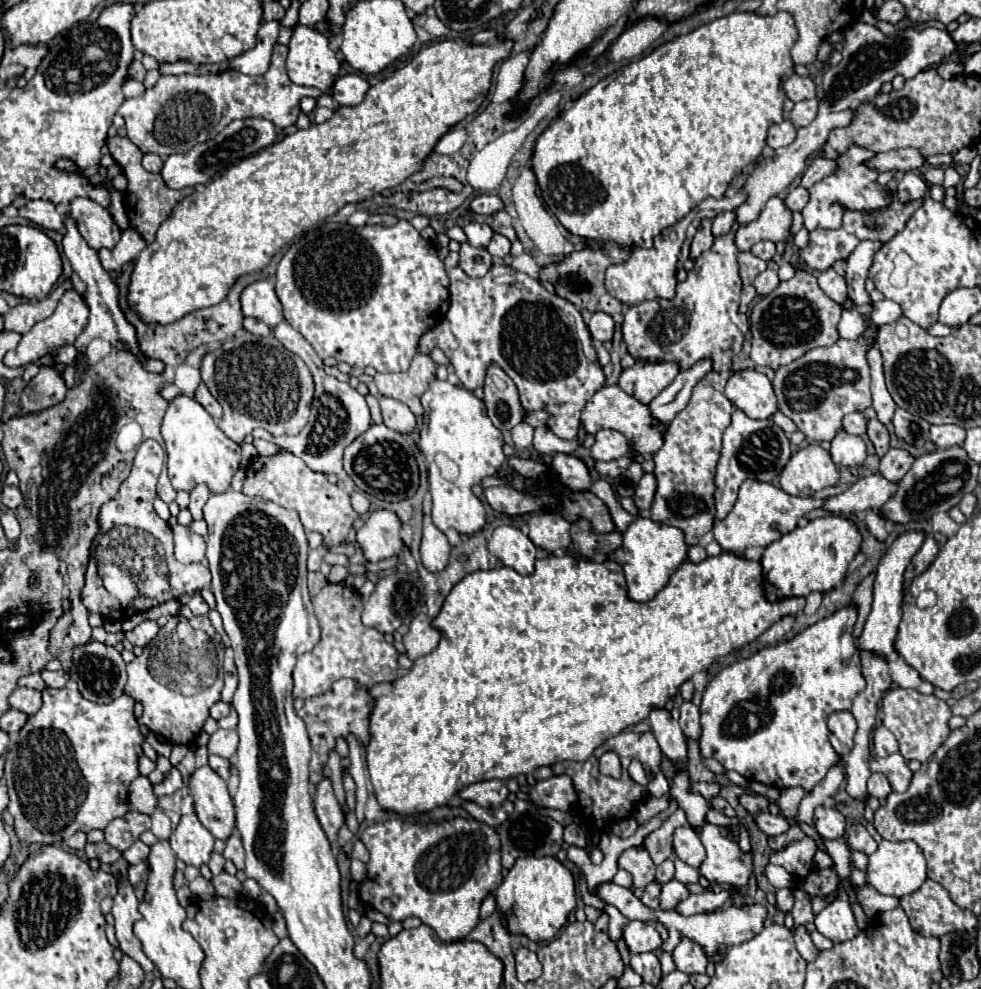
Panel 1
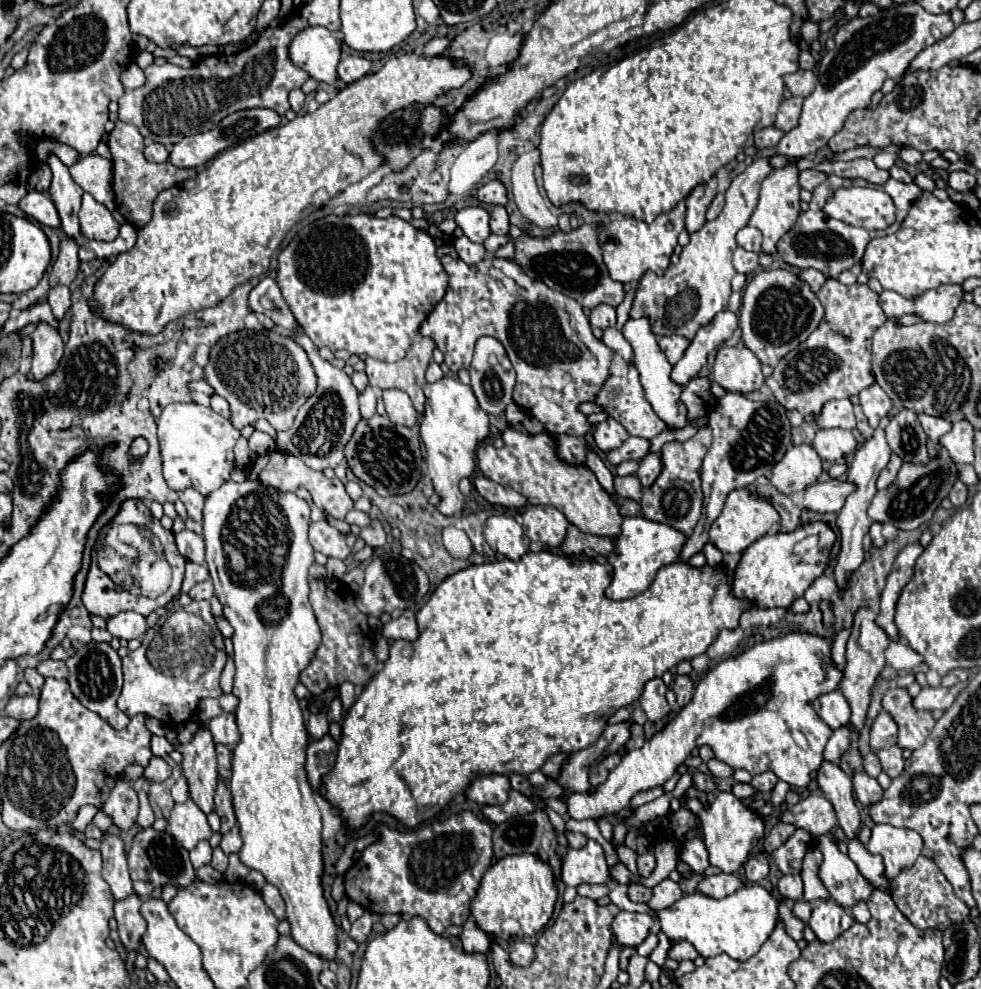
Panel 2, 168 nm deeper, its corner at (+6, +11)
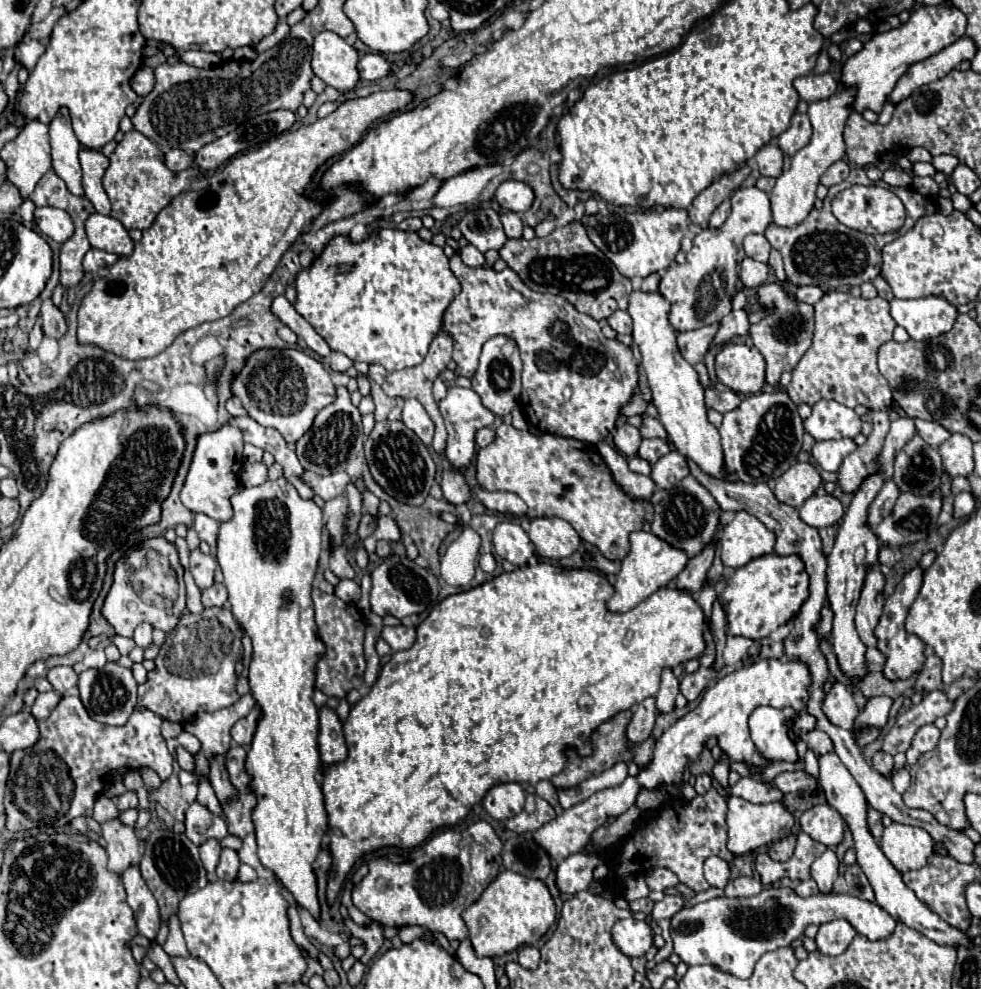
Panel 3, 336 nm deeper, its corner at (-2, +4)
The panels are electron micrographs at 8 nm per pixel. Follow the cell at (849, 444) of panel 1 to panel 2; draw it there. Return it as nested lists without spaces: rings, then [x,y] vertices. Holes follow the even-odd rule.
[[[819,428],[813,448],[823,460],[837,462],[857,450],[857,440],[849,430],[843,428]]]

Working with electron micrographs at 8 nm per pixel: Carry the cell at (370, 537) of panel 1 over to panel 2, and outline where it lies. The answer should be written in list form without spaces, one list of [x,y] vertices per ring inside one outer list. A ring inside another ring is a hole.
[[[373,518],[371,524],[365,526],[365,528],[359,532],[359,536],[361,536],[371,548],[381,548],[381,546],[385,544],[385,540],[387,540],[387,534],[385,534],[385,530],[383,530],[383,524],[381,524],[377,518]]]

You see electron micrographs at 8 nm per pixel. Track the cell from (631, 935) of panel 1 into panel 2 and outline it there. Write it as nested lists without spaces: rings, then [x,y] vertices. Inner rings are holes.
[[[619,912],[611,924],[613,934],[617,936],[621,946],[639,946],[651,932],[655,924],[651,914],[637,914],[637,912]]]

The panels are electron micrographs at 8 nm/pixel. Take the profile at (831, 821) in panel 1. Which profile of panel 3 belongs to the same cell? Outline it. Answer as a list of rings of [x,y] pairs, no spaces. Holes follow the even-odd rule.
[[[815,805],[815,807],[807,809],[801,815],[799,825],[815,841],[819,841],[827,847],[835,847],[843,841],[845,821],[831,805]]]

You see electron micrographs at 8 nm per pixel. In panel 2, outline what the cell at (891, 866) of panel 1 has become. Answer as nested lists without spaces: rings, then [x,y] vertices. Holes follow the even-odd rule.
[[[875,824],[871,840],[867,844],[867,850],[871,854],[879,854],[883,858],[883,876],[887,880],[897,878],[901,870],[911,868],[921,854],[921,848],[923,840],[917,832],[895,828],[891,824]]]

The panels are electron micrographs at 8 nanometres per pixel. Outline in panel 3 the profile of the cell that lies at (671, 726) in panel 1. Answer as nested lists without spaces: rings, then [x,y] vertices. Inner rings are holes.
[[[663,669],[661,687],[657,691],[657,709],[661,713],[669,713],[675,707],[675,697],[679,695],[679,679],[673,675],[671,669]]]

